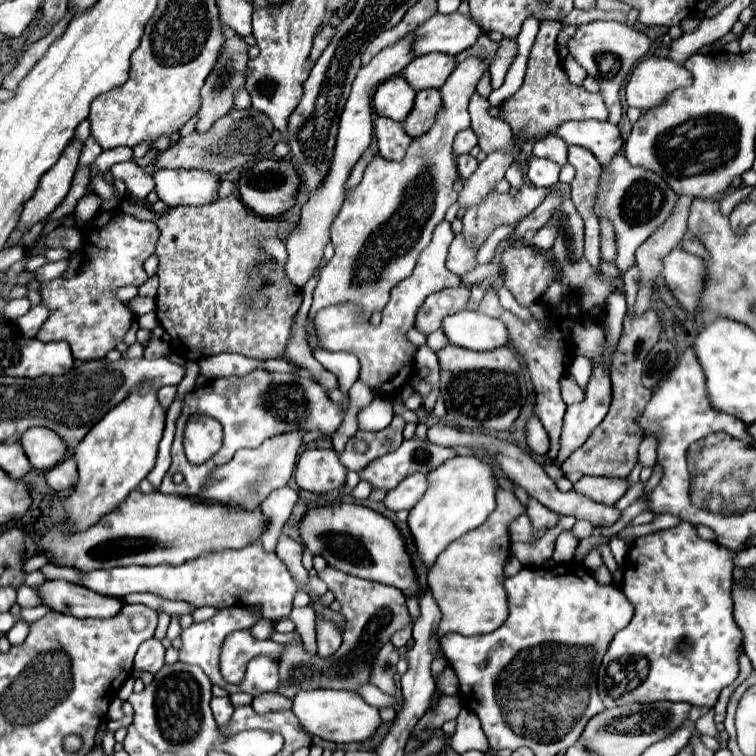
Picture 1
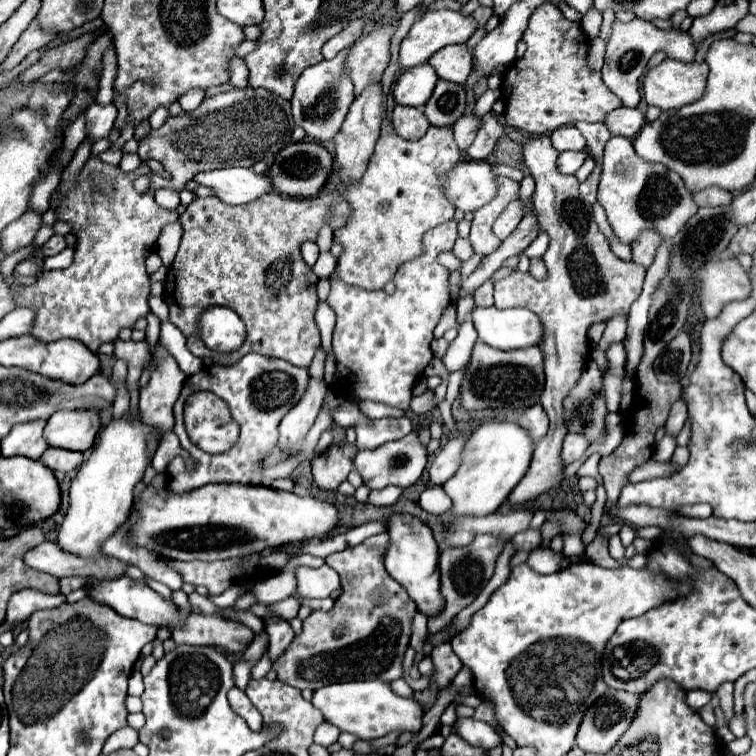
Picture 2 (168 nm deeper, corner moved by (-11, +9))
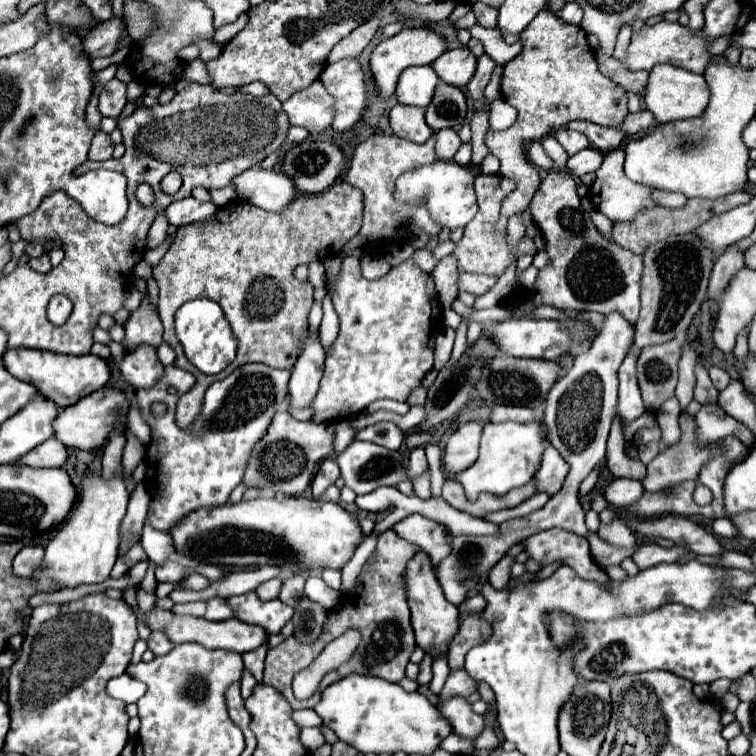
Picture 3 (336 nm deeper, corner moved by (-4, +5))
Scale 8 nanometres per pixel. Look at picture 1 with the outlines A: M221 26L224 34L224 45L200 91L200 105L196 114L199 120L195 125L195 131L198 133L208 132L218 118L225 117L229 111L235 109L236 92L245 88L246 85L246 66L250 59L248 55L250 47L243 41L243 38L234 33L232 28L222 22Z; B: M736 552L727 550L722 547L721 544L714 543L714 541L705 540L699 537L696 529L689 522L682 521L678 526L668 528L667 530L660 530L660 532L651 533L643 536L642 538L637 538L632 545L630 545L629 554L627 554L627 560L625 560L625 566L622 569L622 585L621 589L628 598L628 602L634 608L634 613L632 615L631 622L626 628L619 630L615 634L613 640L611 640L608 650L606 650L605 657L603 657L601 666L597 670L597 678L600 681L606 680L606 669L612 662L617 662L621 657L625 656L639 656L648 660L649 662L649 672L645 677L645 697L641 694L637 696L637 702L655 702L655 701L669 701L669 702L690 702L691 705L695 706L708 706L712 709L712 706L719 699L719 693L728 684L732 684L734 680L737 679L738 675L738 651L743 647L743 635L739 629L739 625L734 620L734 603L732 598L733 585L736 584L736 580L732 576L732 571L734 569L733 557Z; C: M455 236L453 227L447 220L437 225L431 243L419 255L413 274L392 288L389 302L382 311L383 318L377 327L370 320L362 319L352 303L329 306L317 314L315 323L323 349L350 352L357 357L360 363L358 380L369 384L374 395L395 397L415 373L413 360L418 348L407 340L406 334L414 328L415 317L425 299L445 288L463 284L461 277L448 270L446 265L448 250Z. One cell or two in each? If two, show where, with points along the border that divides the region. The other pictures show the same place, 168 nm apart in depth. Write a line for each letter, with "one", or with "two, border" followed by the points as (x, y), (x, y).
A: one
B: one
C: one

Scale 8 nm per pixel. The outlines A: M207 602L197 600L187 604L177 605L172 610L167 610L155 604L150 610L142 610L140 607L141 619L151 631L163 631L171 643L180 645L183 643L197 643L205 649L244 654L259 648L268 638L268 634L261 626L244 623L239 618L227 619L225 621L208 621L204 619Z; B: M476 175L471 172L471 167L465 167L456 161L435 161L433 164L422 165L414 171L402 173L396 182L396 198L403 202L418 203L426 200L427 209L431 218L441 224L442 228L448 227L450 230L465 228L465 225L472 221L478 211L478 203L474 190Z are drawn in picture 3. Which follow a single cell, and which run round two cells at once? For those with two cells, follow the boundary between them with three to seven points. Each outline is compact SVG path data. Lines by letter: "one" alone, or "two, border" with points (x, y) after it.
A: two, border (171, 610), (181, 614), (203, 617)
B: one

